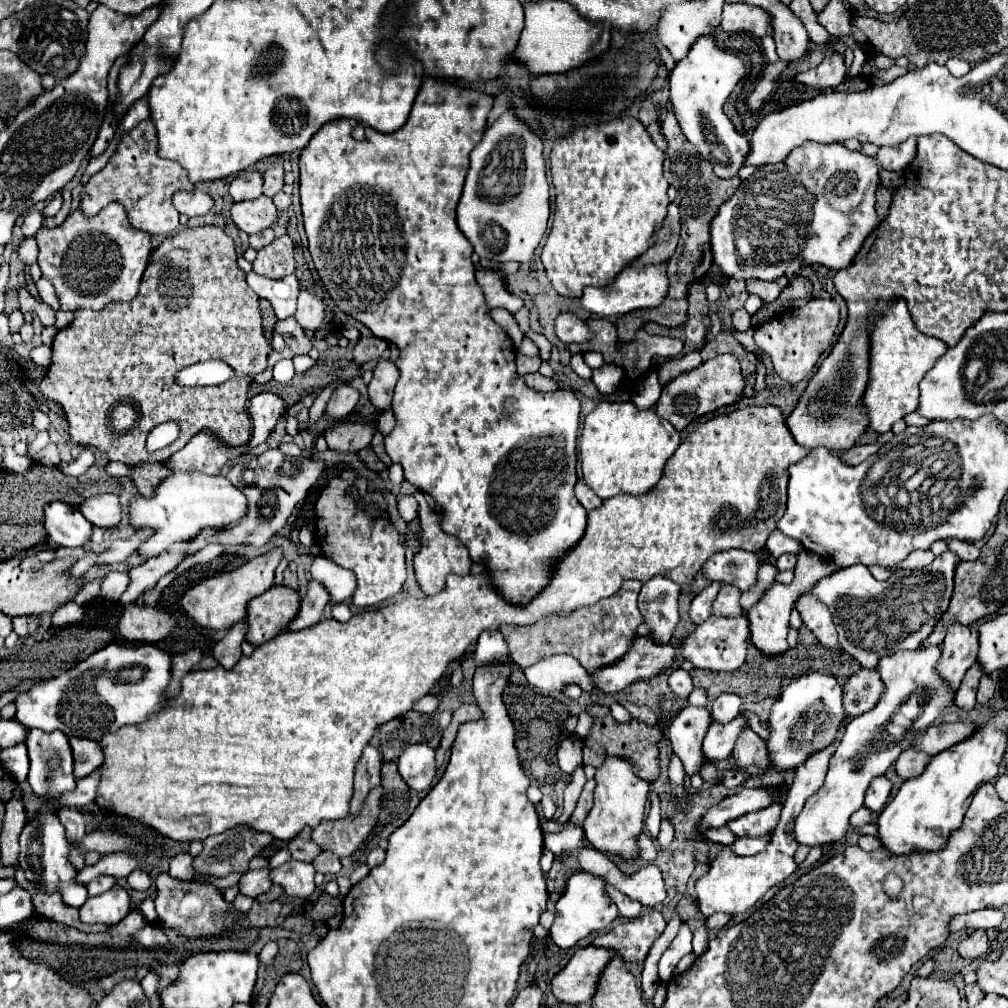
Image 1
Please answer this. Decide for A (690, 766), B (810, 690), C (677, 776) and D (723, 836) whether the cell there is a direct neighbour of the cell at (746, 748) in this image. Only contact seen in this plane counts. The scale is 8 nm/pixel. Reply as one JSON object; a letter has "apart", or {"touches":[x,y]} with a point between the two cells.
{"A":"apart","B":{"touches":[769,754]},"C":"apart","D":"apart"}

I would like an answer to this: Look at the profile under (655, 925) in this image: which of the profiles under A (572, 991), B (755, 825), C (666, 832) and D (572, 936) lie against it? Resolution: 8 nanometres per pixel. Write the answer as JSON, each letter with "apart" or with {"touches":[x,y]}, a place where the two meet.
{"A":{"touches":[605,948]},"B":"apart","C":"apart","D":{"touches":[610,927]}}

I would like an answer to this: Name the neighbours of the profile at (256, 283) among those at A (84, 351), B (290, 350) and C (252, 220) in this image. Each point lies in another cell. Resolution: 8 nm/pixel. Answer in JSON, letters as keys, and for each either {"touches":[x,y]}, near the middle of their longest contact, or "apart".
{"A":{"touches":[251,288]},"B":{"touches":[285,319]},"C":"apart"}

